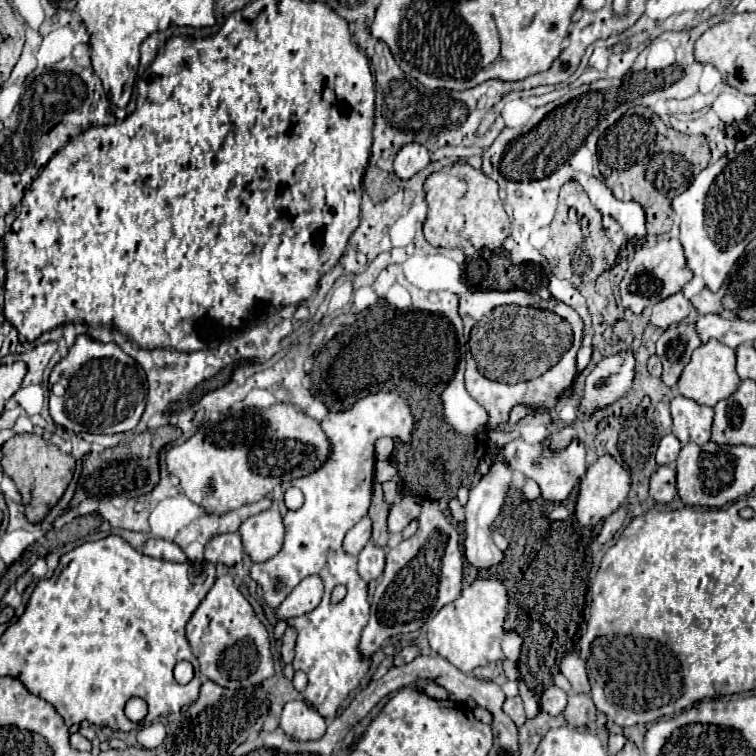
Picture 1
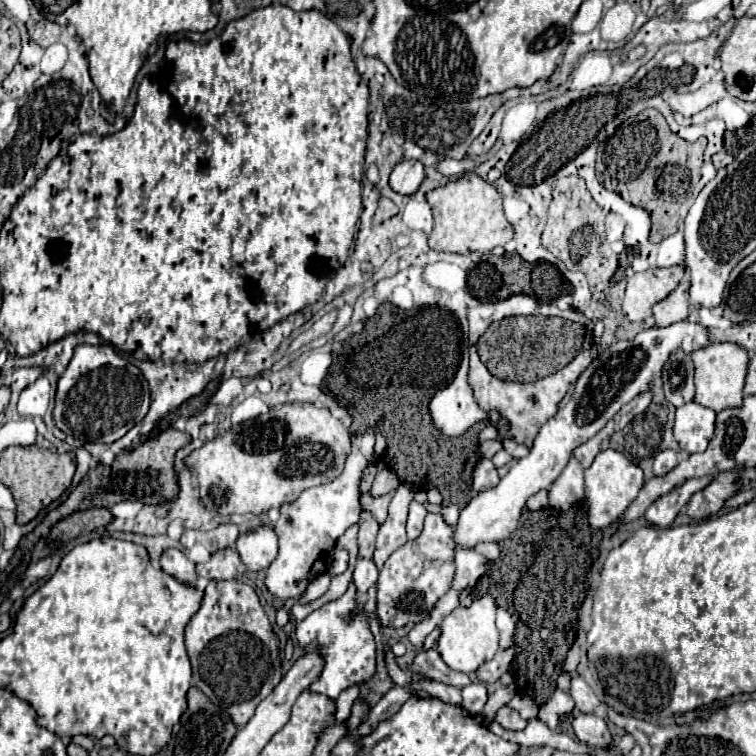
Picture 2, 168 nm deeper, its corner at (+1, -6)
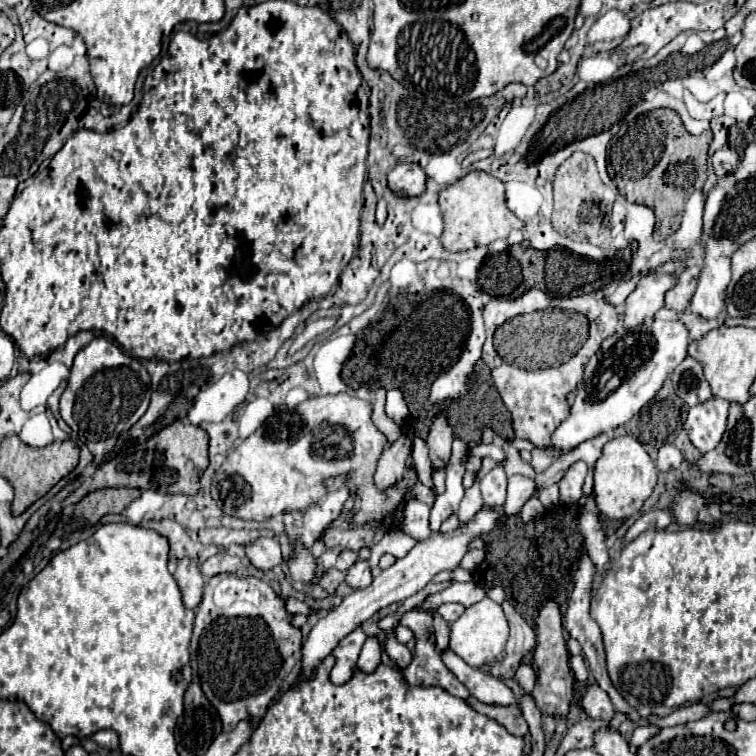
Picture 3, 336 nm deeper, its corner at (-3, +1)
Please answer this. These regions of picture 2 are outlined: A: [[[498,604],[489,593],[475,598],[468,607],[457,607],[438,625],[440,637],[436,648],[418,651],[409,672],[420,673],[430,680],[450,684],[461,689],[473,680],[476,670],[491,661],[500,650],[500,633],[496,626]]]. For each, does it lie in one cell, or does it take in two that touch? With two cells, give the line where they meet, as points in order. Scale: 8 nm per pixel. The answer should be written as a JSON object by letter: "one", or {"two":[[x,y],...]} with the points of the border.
{"A":{"two":[[436,648],[440,657],[452,669],[463,671],[471,676]]}}

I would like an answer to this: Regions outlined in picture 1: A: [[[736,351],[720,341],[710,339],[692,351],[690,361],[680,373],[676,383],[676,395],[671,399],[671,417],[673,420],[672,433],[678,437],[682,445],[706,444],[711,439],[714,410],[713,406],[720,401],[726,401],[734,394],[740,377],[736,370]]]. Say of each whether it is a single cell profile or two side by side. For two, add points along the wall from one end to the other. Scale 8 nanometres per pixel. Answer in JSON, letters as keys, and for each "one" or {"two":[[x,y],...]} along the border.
{"A":{"two":[[676,394],[694,400],[712,407]]}}

